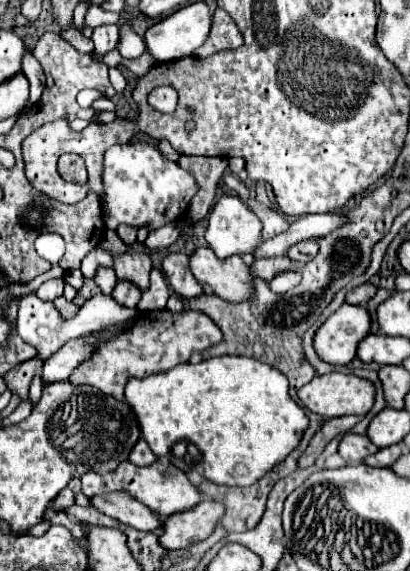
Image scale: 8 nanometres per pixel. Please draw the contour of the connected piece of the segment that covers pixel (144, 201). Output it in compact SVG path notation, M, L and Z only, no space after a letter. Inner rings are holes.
M149 143L113 145L103 157L103 215L107 229L115 231L119 225L131 225L135 229L147 227L155 231L171 221L179 221L187 215L189 203L197 193L195 177L181 169L178 163L166 160L158 148Z

